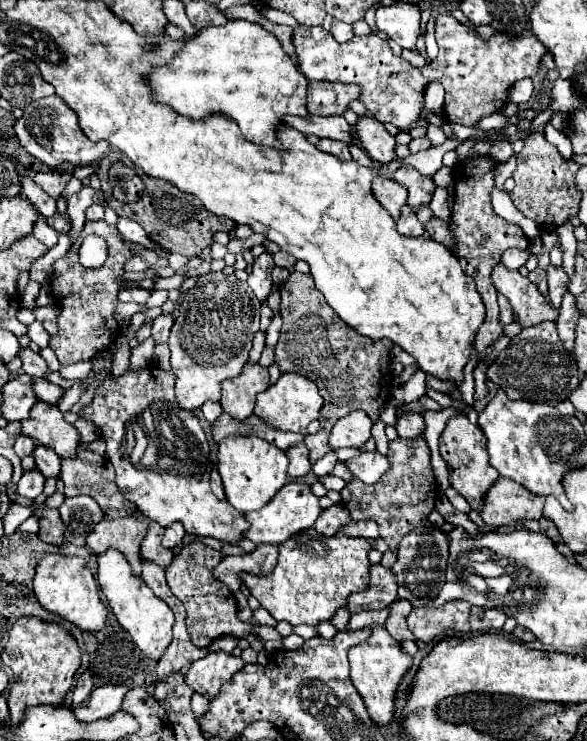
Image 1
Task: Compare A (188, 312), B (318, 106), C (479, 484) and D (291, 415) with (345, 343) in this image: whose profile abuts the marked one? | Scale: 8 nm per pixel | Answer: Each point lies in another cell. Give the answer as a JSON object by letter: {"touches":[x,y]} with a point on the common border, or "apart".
{"A":"apart","B":"apart","C":"apart","D":{"touches":[315,385]}}

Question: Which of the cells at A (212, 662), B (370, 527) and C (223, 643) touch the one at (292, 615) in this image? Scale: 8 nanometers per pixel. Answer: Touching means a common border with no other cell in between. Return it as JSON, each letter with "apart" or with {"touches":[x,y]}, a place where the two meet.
{"A":"apart","B":{"touches":[352,535]},"C":"apart"}

